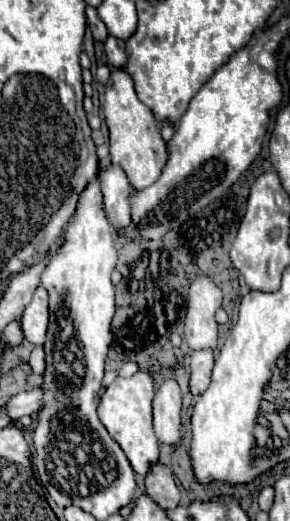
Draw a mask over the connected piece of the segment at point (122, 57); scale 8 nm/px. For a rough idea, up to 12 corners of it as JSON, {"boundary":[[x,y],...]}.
{"boundary":[[113,36],[105,42],[107,62],[113,68],[125,68],[125,42]]}

